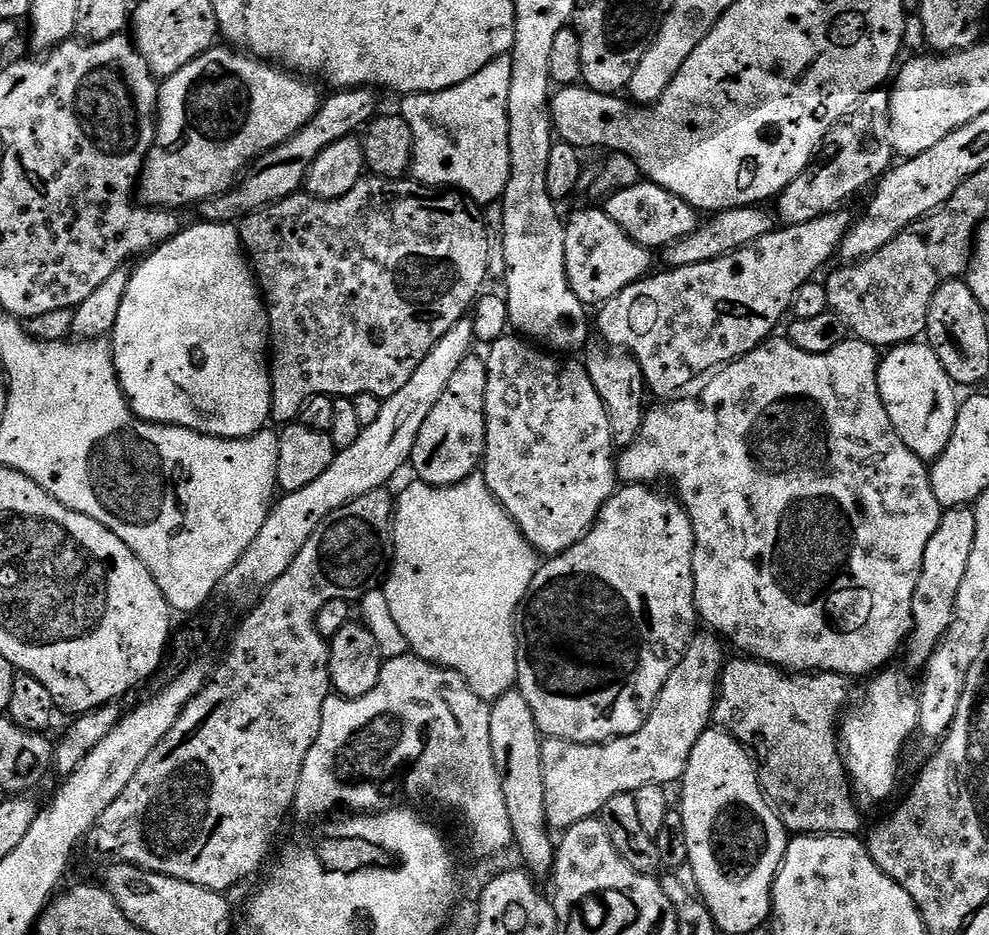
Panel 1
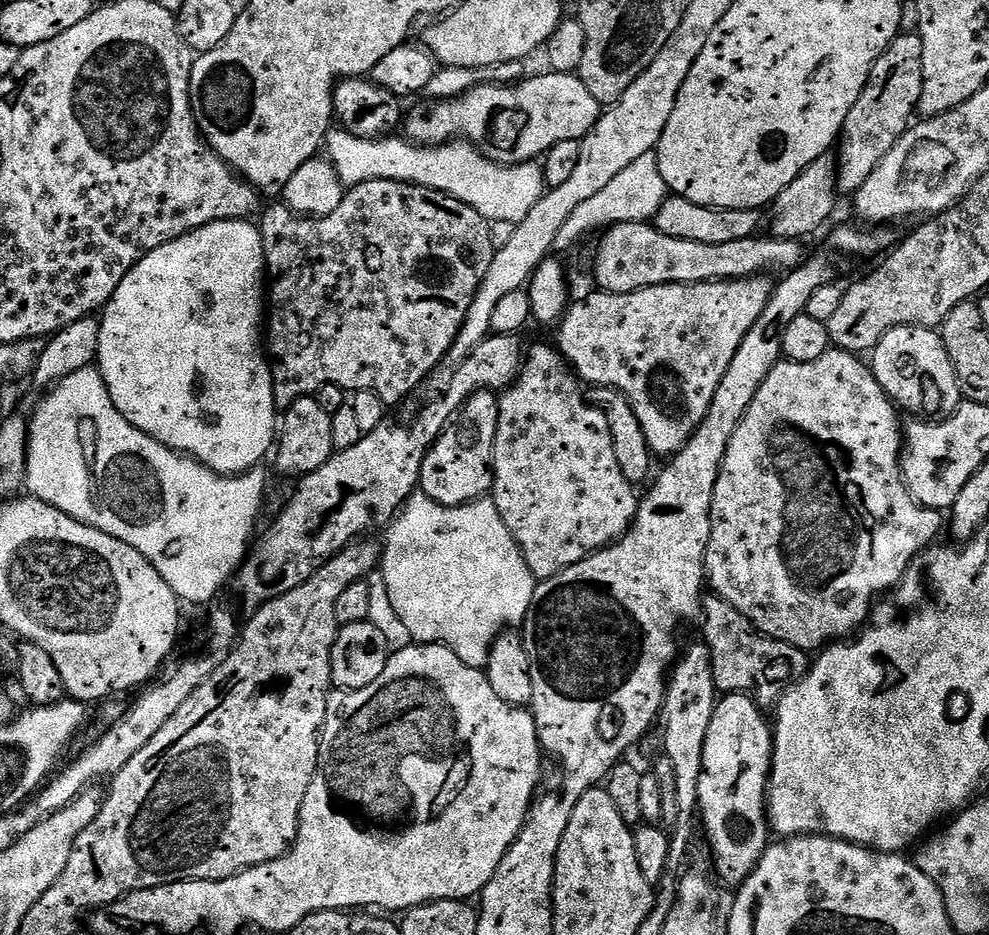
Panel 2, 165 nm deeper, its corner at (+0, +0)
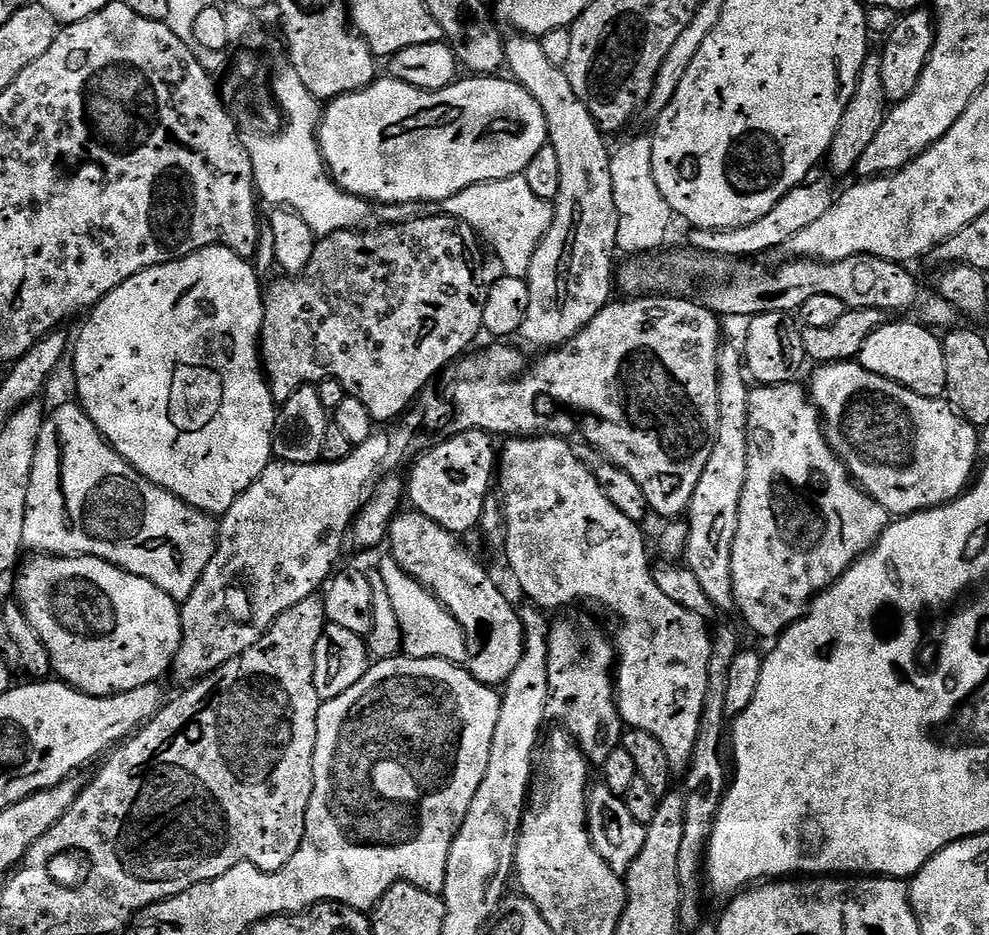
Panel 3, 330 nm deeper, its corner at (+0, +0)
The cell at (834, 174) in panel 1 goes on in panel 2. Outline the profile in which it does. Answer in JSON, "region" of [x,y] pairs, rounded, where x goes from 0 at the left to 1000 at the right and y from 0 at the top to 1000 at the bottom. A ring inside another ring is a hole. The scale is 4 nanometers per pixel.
{"region":[[[911,36],[898,48],[898,52],[890,59],[888,66],[884,66],[868,109],[863,109],[859,122],[855,122],[853,139],[847,147],[849,169],[847,167],[847,174],[844,176],[845,200],[850,206],[865,207],[872,199],[872,195],[876,195],[876,190],[880,190],[880,186],[884,186],[884,182],[890,176],[892,169],[896,169],[896,165],[900,165],[900,160],[908,152],[908,148],[912,148],[912,143],[917,141],[923,132],[922,120],[924,124],[930,112],[930,101],[933,95],[934,76],[932,75],[930,40],[926,36],[922,36],[922,39]]]}

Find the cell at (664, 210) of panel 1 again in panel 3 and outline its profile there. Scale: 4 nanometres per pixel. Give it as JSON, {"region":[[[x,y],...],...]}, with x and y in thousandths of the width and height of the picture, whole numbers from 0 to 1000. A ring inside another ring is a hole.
{"region":[[[829,182],[822,184],[815,189],[803,203],[786,216],[783,225],[775,229],[775,233],[766,233],[766,237],[758,237],[758,242],[746,242],[738,246],[722,246],[721,244],[700,244],[697,247],[695,264],[701,270],[711,270],[713,274],[731,276],[731,274],[768,274],[771,270],[781,270],[792,266],[803,250],[808,250],[810,246],[815,246],[815,242],[820,242],[822,237],[827,237],[835,225],[839,225],[843,213],[841,205],[842,194],[829,185]]]}

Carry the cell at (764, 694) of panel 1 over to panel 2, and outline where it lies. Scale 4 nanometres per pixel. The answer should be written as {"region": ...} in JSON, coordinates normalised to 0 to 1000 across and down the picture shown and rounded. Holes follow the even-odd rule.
{"region":[[[723,645],[716,650],[710,687],[715,691],[720,705],[720,725],[725,741],[751,740],[759,742],[768,751],[788,750],[798,735],[799,728],[817,718],[818,703],[798,689],[779,684],[776,680],[757,674],[751,666],[746,665],[743,658],[737,657],[729,645]]]}

